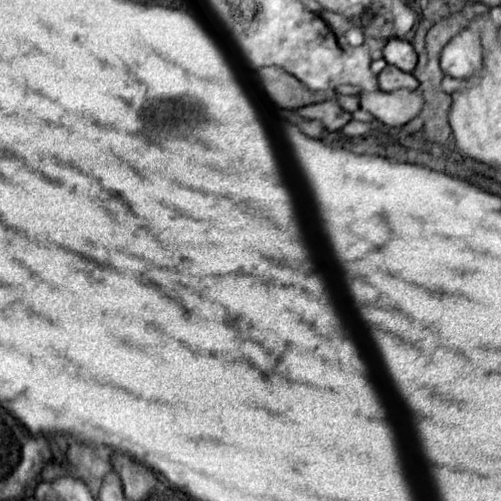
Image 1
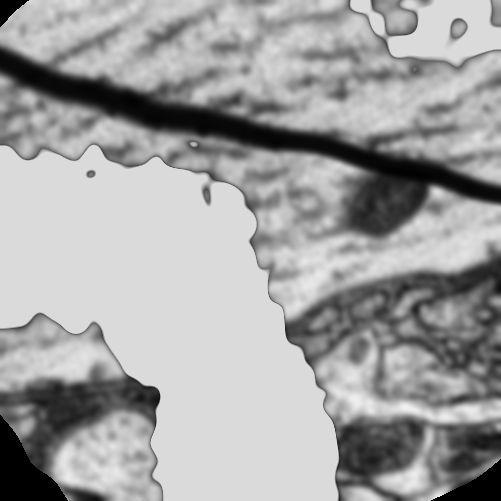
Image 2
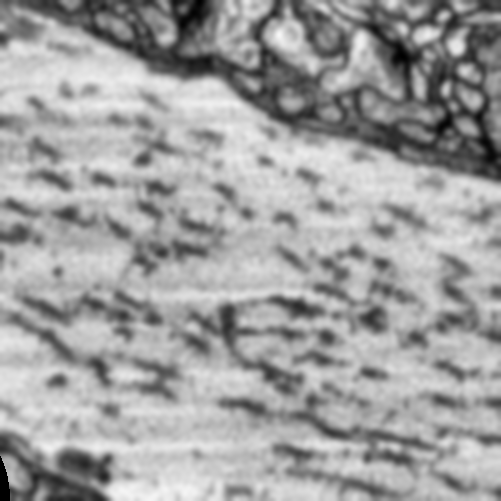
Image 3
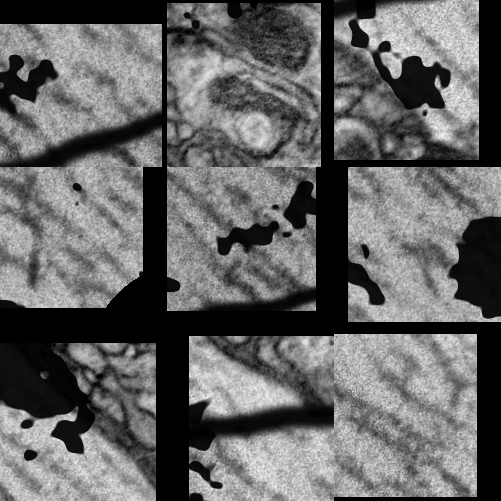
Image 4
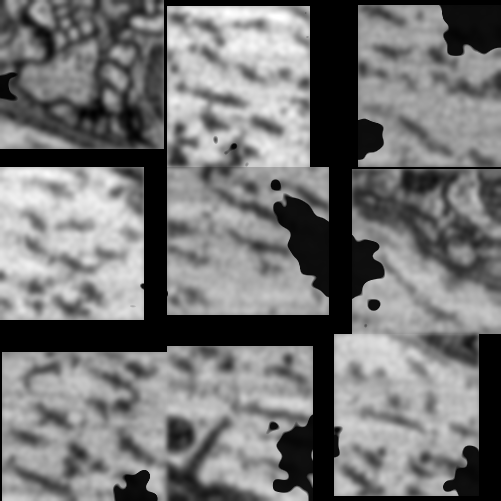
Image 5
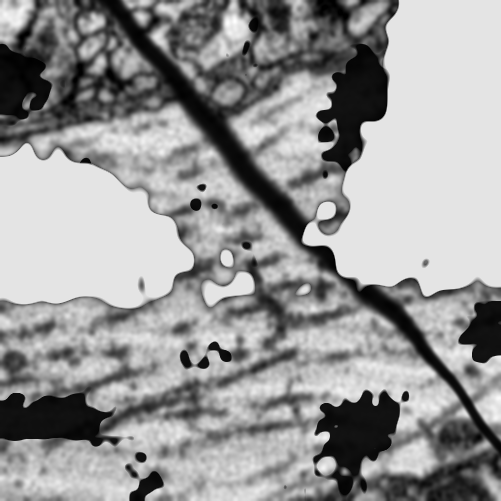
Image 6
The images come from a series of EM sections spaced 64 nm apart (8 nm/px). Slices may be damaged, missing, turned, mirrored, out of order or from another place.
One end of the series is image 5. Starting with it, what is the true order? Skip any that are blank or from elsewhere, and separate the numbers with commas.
5, 6, 3, 4, 1, 2

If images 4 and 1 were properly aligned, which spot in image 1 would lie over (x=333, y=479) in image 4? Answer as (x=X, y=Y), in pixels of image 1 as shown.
(x=30, y=33)

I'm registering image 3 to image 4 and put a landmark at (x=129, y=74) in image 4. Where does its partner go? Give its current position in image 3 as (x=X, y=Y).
(x=282, y=197)

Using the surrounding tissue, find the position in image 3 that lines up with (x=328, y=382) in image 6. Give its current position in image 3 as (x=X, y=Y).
(x=217, y=423)

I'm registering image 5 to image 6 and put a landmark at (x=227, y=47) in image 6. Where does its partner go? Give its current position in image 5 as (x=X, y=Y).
(x=470, y=210)

